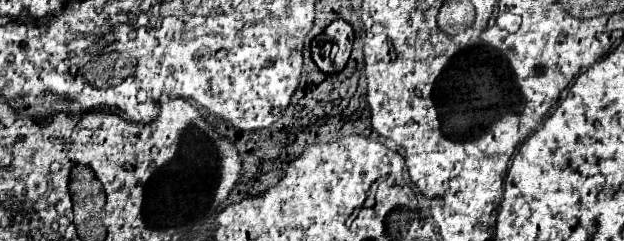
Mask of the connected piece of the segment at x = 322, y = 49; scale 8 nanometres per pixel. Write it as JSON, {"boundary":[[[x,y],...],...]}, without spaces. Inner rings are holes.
{"boundary":[[[334,20],[320,36],[312,40],[312,58],[324,74],[338,74],[346,68],[352,52],[354,32],[344,20]]]}

